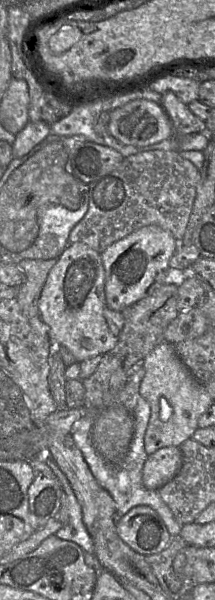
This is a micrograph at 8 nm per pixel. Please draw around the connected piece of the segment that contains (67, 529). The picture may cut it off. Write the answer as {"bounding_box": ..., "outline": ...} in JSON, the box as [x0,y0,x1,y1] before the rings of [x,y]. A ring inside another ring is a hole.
{"bounding_box":[46,454,95,554],"outline":[[[47,454],[46,463],[57,476],[62,490],[67,498],[67,508],[69,514],[68,523],[63,525],[55,535],[62,540],[75,542],[89,554],[95,554],[93,539],[83,522],[82,507],[77,500],[67,476],[62,472],[55,460]]]}

